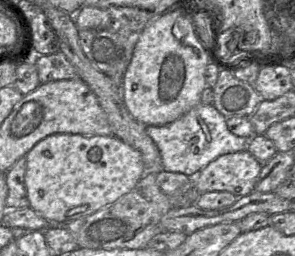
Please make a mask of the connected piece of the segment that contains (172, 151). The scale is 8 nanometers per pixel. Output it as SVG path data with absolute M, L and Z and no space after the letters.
M201 102L172 123L146 126L146 132L160 152L163 171L182 173L193 179L221 155L247 150L251 139L232 134L227 128L226 118L213 105Z

